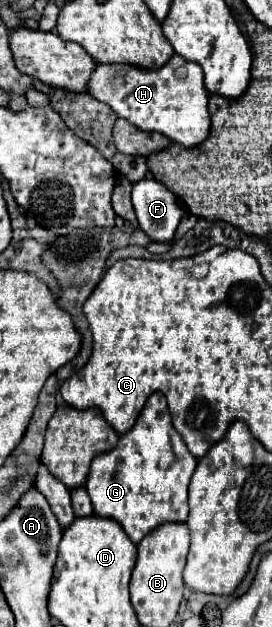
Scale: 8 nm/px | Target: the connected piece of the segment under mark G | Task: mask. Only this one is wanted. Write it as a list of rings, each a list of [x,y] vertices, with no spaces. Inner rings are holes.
[[[153,393],[147,399],[135,427],[119,437],[117,447],[109,453],[97,455],[97,459],[91,465],[91,473],[89,473],[85,489],[91,497],[93,513],[97,517],[107,517],[107,519],[113,517],[113,521],[117,521],[125,529],[129,539],[133,543],[139,543],[147,533],[151,533],[153,529],[157,529],[159,525],[163,525],[167,521],[171,521],[171,523],[187,521],[187,517],[189,517],[187,487],[189,487],[195,467],[197,467],[197,459],[189,453],[181,435],[173,429],[165,397],[161,393]]]

